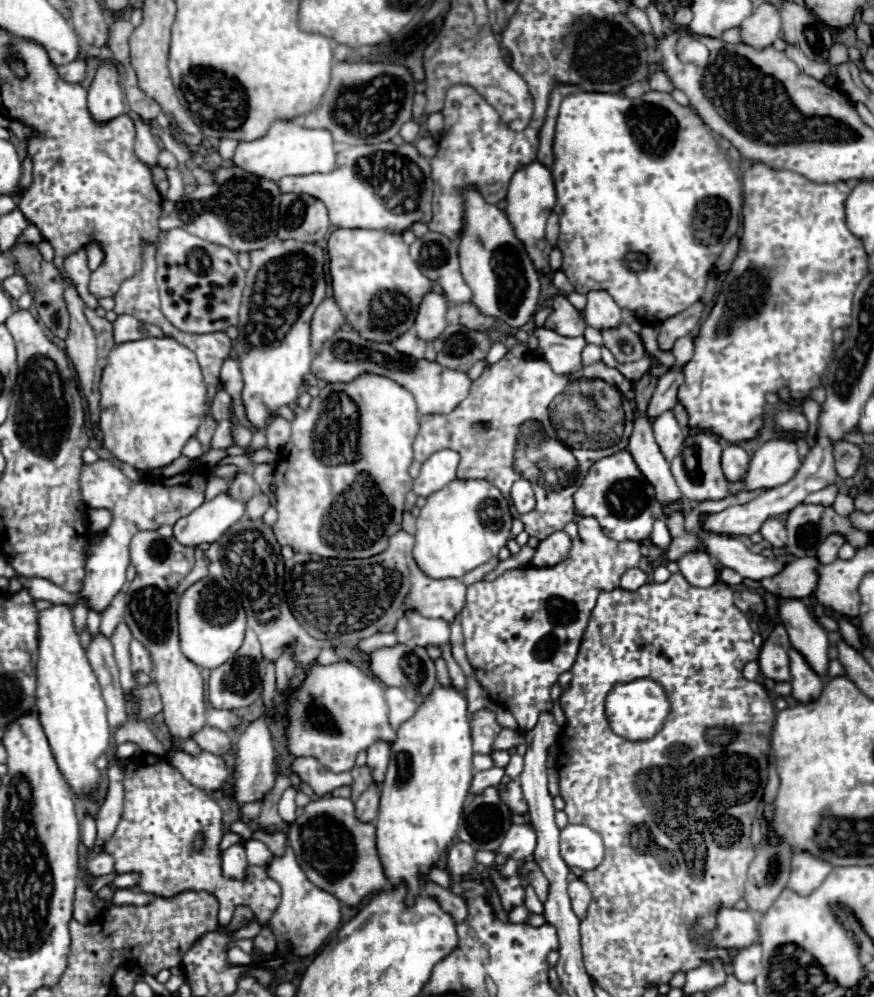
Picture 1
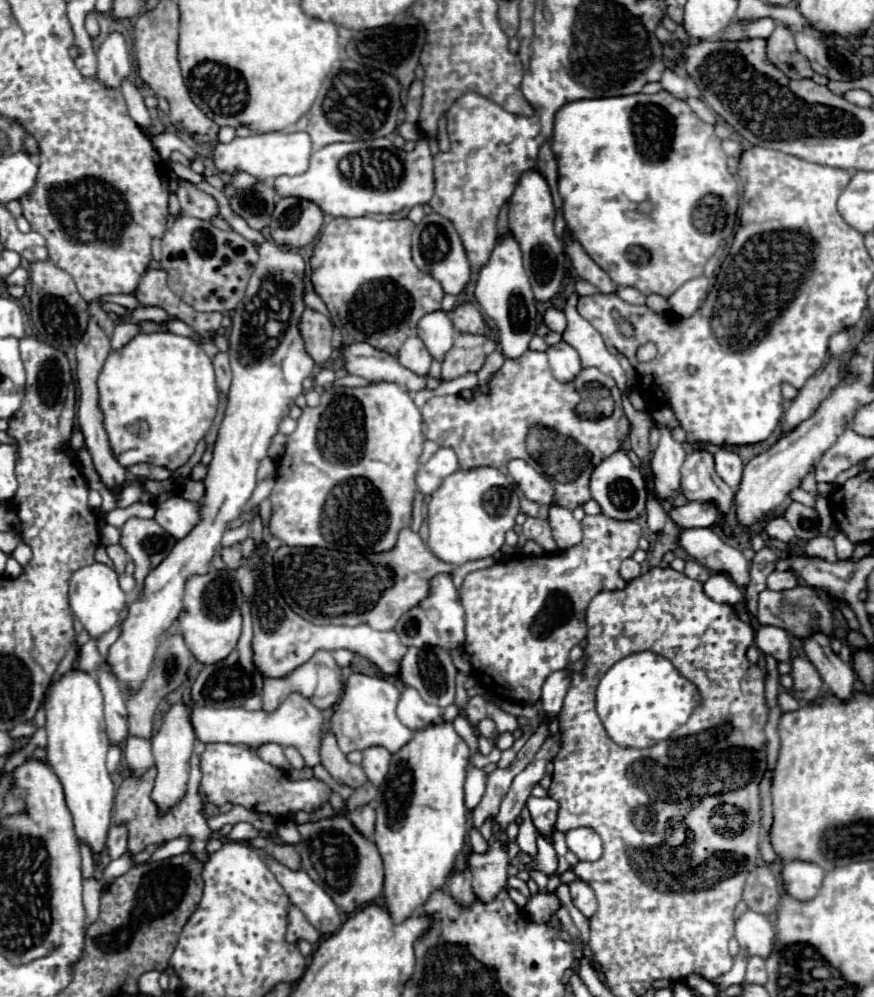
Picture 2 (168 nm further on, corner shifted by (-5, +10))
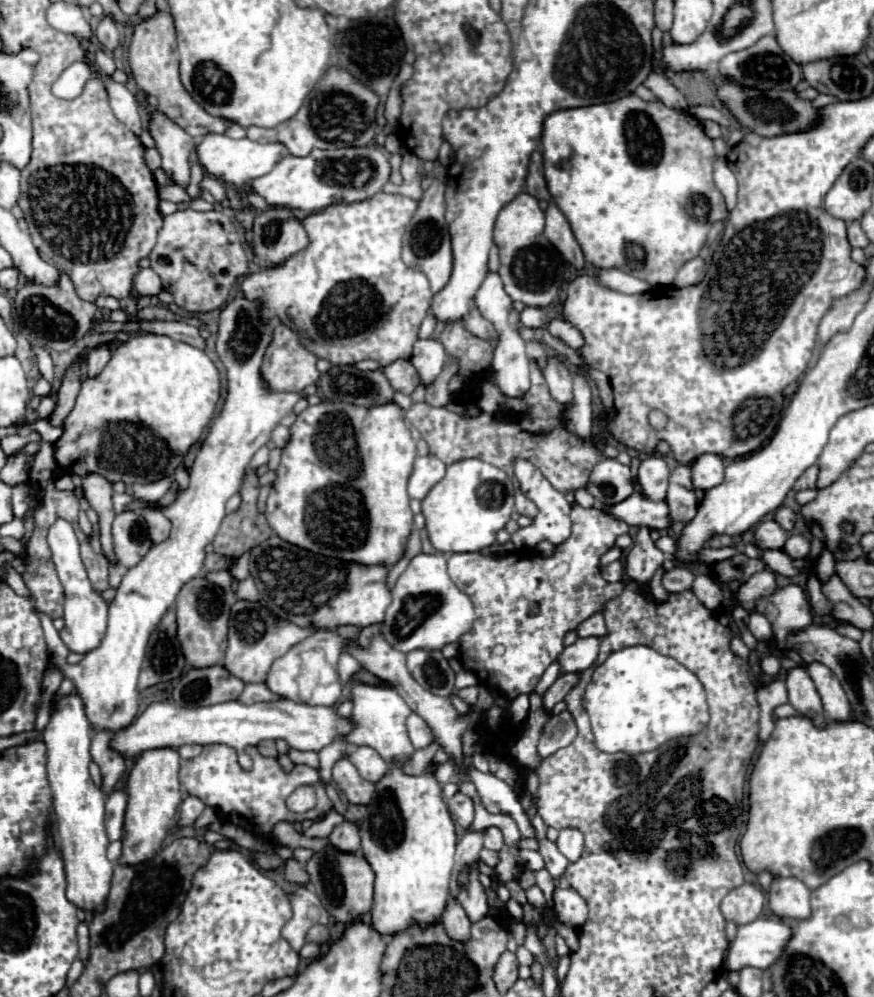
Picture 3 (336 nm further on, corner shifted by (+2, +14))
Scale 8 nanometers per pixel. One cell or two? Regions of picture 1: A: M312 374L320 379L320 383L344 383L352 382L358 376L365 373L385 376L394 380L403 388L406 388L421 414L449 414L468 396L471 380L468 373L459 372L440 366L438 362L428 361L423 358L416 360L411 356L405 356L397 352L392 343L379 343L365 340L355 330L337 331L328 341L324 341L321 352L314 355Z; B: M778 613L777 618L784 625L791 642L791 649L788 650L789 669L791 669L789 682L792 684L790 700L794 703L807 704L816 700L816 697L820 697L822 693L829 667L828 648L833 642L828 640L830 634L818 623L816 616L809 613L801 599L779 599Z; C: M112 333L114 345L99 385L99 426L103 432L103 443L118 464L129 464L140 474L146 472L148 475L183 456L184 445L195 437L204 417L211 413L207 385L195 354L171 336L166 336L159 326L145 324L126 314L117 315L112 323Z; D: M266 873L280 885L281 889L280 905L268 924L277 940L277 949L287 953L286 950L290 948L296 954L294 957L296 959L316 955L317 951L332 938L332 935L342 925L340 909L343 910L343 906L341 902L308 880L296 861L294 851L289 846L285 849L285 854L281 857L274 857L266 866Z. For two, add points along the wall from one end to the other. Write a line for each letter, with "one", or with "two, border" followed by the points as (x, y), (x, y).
A: one
B: two, border (791, 649), (795, 649), (809, 667), (824, 678)
C: two, border (166, 336), (141, 337), (114, 344)
D: one

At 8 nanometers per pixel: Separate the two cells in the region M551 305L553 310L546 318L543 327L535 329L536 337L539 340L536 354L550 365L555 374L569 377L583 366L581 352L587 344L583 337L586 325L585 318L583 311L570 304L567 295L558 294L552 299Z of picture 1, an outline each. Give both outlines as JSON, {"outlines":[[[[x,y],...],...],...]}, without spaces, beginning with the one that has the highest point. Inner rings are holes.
{"outlines":[[[[558,294],[552,299],[552,312],[546,318],[543,327],[552,329],[556,334],[568,338],[584,335],[585,318],[583,311],[578,310],[567,300],[567,295]]],[[[546,327],[536,328],[535,334],[539,340],[536,354],[550,365],[555,374],[569,377],[583,366],[581,352],[587,344],[583,335],[568,338]]]]}

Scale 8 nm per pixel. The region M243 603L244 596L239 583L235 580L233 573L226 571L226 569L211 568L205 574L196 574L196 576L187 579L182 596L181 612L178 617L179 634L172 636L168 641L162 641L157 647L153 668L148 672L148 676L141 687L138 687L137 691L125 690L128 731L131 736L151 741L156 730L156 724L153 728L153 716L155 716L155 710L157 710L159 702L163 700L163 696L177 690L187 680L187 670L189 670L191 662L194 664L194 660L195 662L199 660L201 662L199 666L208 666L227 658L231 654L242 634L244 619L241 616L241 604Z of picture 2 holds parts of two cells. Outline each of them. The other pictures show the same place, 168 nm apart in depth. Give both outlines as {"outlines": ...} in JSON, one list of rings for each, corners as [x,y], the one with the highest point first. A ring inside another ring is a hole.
{"outlines":[[[[211,568],[205,574],[196,574],[186,581],[184,594],[182,596],[182,607],[178,617],[179,635],[183,637],[185,645],[193,655],[193,660],[201,662],[199,666],[208,666],[227,658],[237,646],[243,629],[243,617],[241,616],[241,604],[244,603],[244,596],[235,580],[233,573],[224,570]]],[[[181,635],[172,636],[168,641],[160,643],[155,653],[153,668],[148,672],[141,687],[138,687],[137,691],[127,689],[124,693],[128,713],[128,731],[131,736],[151,741],[156,730],[156,724],[153,728],[153,716],[155,716],[159,702],[163,700],[163,696],[177,690],[187,680],[187,670],[191,662],[194,664],[193,655]]]]}

